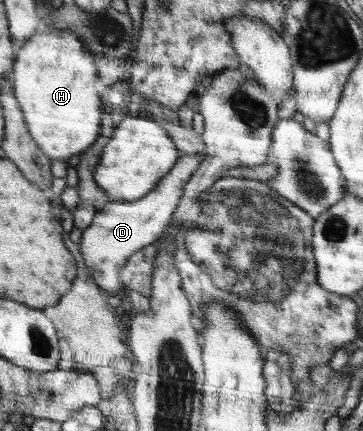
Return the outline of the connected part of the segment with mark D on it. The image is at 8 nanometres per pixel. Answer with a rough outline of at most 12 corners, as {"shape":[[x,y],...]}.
{"shape":[[181,154],[146,196],[110,200],[79,246],[106,296],[117,269],[164,236],[203,160]]}

